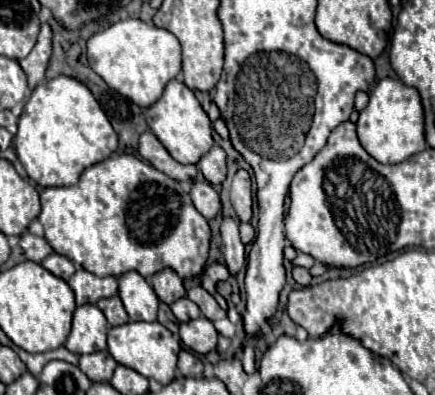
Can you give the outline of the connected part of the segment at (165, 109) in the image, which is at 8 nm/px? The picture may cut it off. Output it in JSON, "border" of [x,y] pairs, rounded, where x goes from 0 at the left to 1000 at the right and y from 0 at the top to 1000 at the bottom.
{"border":[[[395,200],[382,220],[377,235],[359,261],[349,261],[331,281],[336,311],[349,327],[349,337],[372,357],[372,367],[391,382],[400,403],[414,413],[455,413],[455,403],[474,387],[474,372],[492,362],[487,352],[487,311],[455,261],[446,230],[437,230],[414,200]]]}

